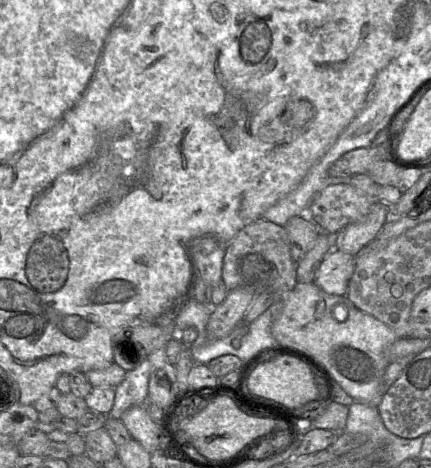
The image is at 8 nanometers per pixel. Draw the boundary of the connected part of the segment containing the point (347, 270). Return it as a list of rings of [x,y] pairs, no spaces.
[[[332,249],[322,260],[314,283],[324,292],[345,296],[355,270],[355,256]]]

